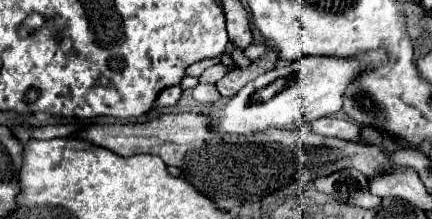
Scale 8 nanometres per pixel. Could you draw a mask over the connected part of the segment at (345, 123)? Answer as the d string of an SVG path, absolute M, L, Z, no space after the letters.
M330 116L330 118L318 118L310 124L312 132L322 134L322 136L338 136L338 138L348 138L348 140L358 140L360 138L360 128L356 126L354 120L346 116Z

